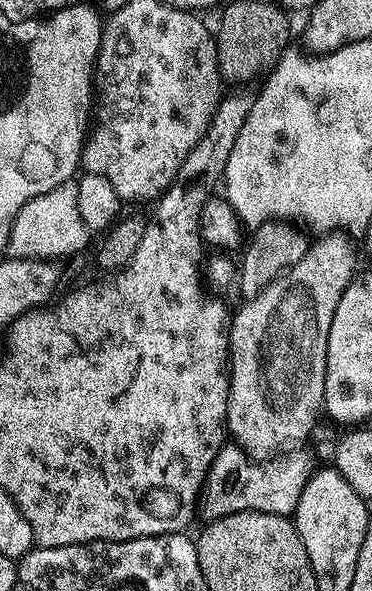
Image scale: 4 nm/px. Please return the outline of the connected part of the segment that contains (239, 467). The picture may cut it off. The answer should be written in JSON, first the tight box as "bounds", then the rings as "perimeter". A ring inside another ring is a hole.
{"bounds":[200,443,312,523],"perimeter":[[[233,443],[223,444],[206,476],[200,494],[200,517],[209,523],[224,515],[240,511],[264,511],[272,515],[290,517],[300,503],[300,495],[312,472],[306,451],[284,453],[268,461],[252,463],[250,458]]]}

